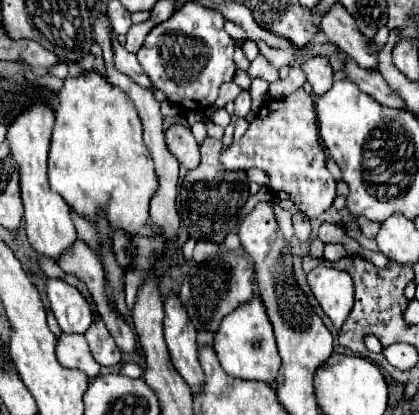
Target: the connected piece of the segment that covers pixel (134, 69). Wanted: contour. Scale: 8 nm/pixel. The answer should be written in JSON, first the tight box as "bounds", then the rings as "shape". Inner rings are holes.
{"bounds":[112,33,154,89],"shape":[[[112,33],[112,43],[114,43],[114,63],[116,63],[116,69],[122,71],[122,73],[126,73],[128,77],[132,77],[138,85],[152,89],[154,85],[152,85],[150,79],[146,77],[144,69],[138,65],[136,55],[130,53],[130,51],[126,51],[126,47],[116,39],[114,33]]]}

